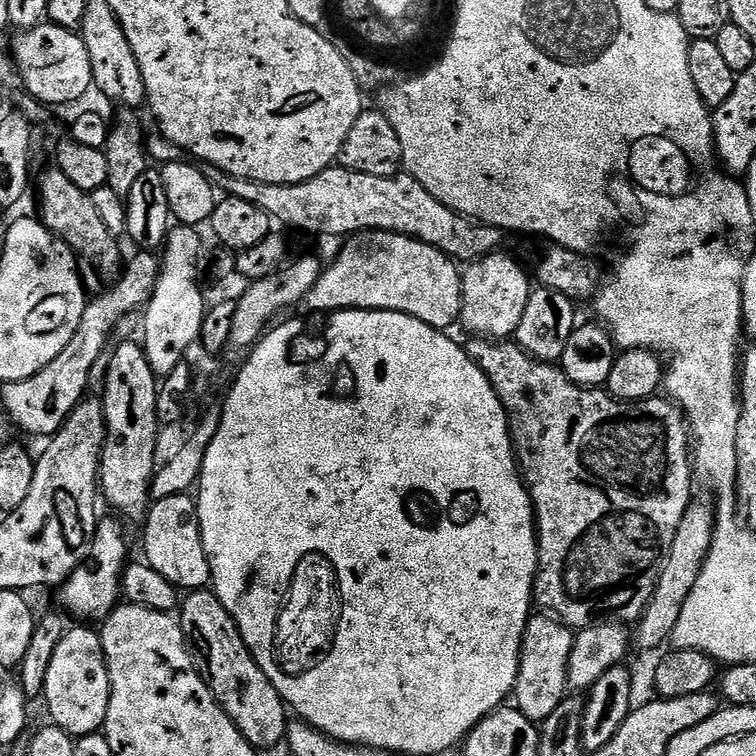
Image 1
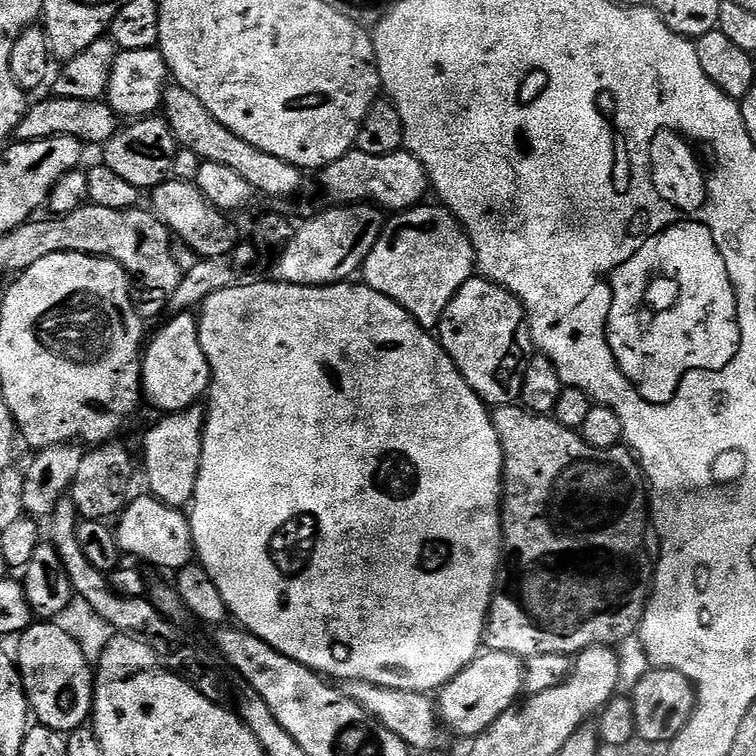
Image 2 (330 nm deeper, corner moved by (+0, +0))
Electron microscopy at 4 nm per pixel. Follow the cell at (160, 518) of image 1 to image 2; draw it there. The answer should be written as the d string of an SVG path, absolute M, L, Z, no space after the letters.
M151 494L129 499L118 516L120 525L114 531L120 551L125 557L145 560L156 568L179 570L193 563L192 522L181 509L171 508Z

